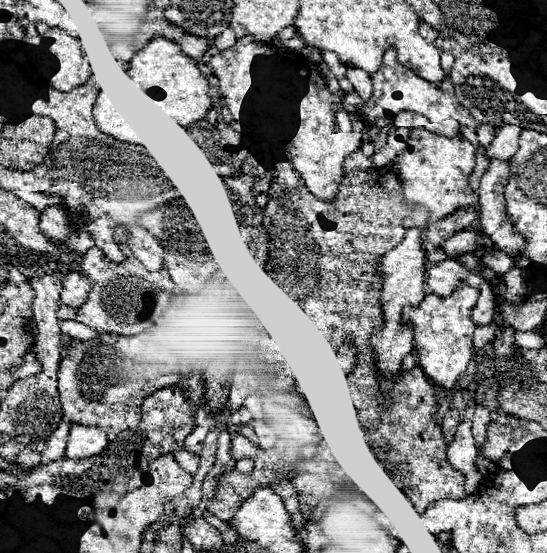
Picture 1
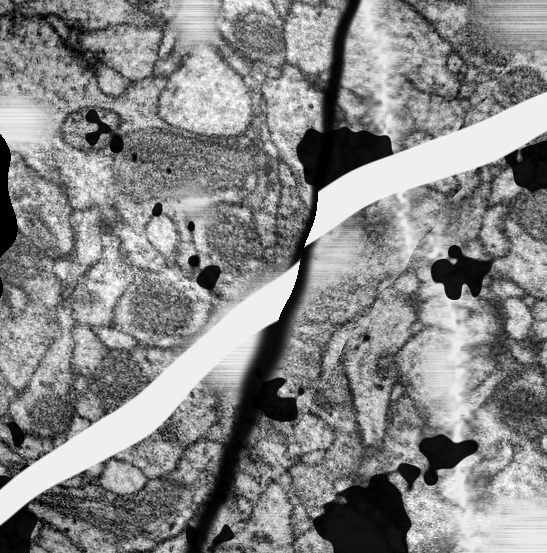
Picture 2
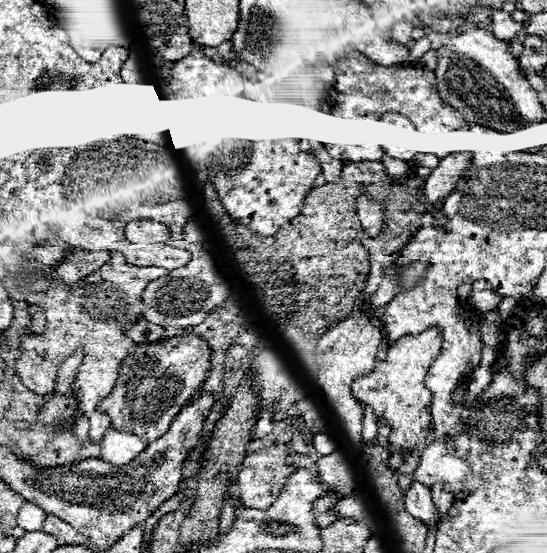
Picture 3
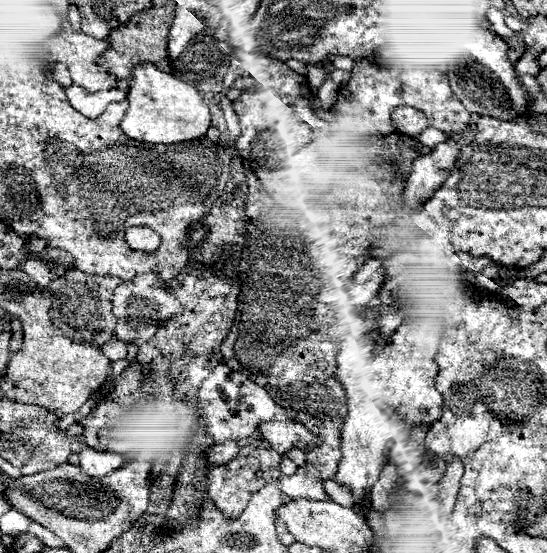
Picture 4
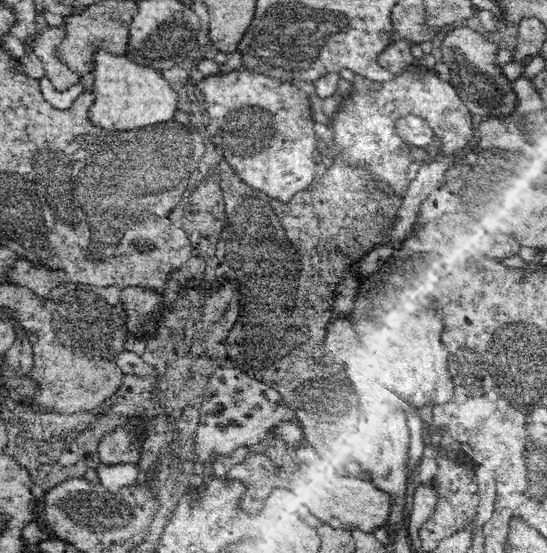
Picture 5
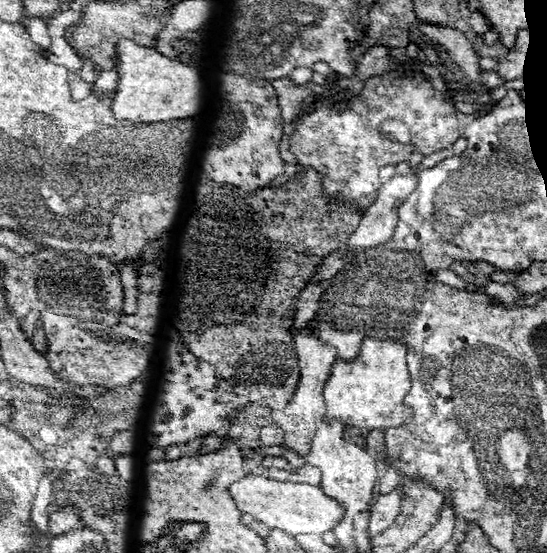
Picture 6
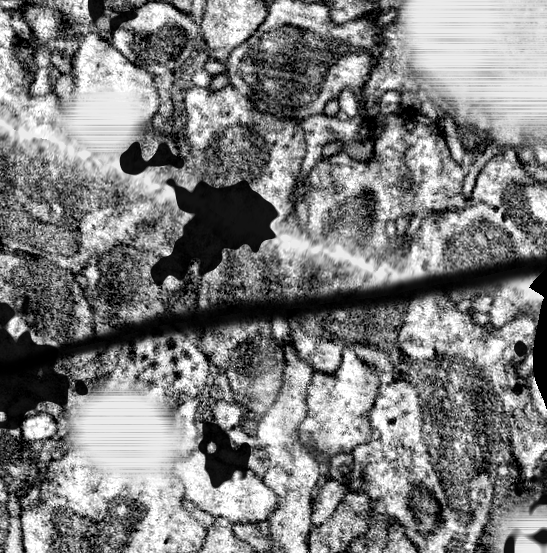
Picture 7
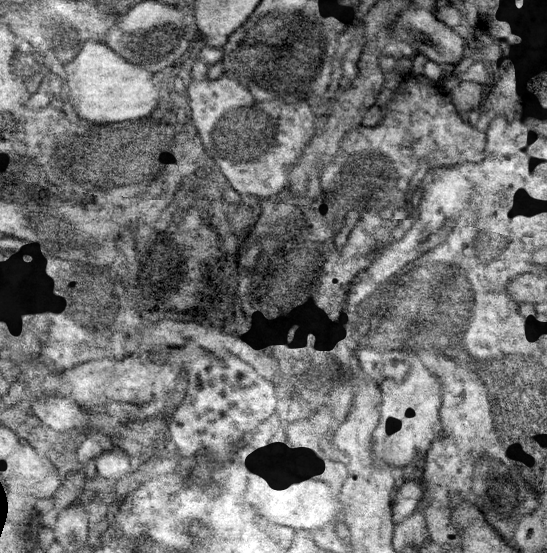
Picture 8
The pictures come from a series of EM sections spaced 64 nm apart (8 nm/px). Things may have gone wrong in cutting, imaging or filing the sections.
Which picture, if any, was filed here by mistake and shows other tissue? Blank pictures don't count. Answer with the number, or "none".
none

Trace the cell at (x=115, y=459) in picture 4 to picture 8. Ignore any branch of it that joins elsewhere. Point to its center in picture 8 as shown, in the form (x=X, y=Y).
(x=111, y=466)

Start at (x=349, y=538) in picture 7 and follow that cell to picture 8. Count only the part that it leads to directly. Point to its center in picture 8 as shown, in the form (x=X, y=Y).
(x=413, y=532)

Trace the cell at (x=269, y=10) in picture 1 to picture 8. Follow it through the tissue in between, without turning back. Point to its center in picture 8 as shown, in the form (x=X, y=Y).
(x=221, y=6)

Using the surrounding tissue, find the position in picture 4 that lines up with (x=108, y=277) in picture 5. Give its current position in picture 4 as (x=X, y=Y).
(x=106, y=268)

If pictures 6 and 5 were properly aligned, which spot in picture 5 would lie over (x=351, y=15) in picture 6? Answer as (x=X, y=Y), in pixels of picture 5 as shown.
(x=373, y=18)

